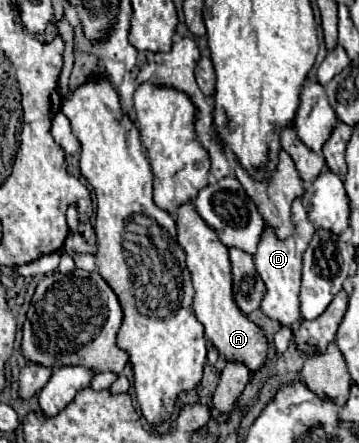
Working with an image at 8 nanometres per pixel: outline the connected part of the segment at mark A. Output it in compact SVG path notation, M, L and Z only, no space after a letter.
M194 201L178 207L178 243L186 253L186 265L194 285L194 313L206 329L206 341L214 343L228 361L242 361L252 373L260 371L266 361L268 343L262 331L236 307L232 297L232 269L228 261L228 247L220 243L216 231L198 215Z

